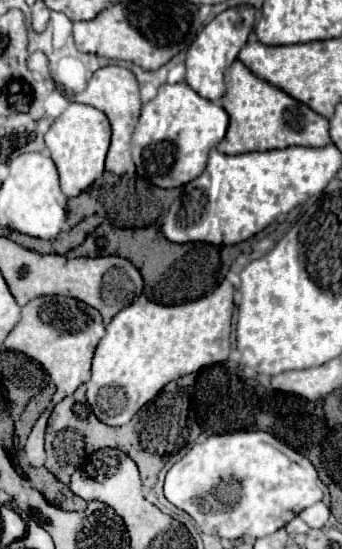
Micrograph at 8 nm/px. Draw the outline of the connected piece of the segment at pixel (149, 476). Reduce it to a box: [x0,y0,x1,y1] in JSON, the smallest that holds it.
[46,386,166,488]

